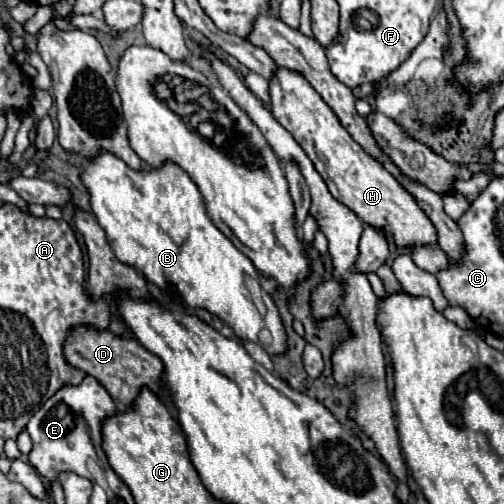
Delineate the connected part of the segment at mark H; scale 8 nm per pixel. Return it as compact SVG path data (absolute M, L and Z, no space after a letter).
M279 68L269 82L273 118L295 138L305 150L315 170L323 176L329 192L335 200L353 210L365 224L383 228L399 248L419 248L423 244L437 244L437 232L427 214L415 204L415 198L375 160L365 152L351 134L339 124L335 112L315 92L315 88L299 74L287 68Z

